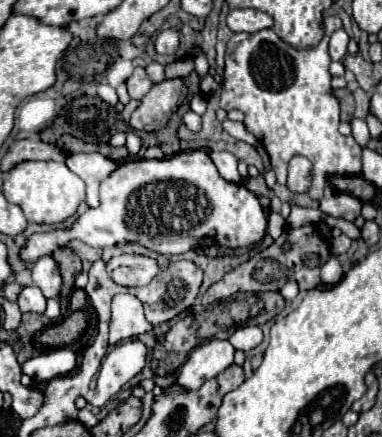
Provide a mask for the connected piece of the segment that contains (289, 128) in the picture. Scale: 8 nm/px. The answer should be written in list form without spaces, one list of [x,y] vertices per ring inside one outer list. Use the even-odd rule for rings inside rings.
[[[326,16],[322,42],[308,50],[296,50],[284,44],[270,28],[254,34],[234,34],[226,48],[220,108],[244,112],[244,126],[264,144],[280,184],[286,182],[290,158],[296,154],[306,156],[314,164],[314,180],[310,186],[312,200],[322,198],[332,174],[358,174],[362,170],[362,148],[352,136],[338,132],[340,104],[330,86],[328,40],[338,28],[342,28],[342,20],[338,16]]]

